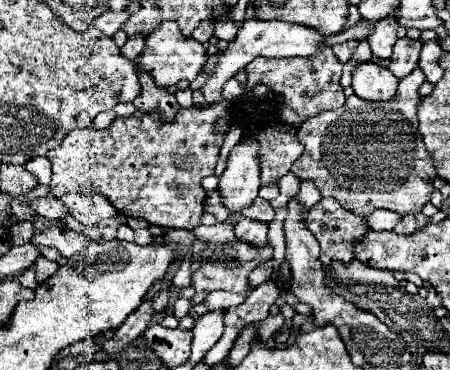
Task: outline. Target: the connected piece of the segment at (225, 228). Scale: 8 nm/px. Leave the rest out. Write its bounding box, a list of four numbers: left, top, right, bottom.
[192,223,272,293]

